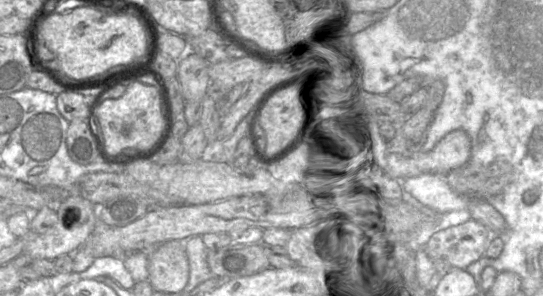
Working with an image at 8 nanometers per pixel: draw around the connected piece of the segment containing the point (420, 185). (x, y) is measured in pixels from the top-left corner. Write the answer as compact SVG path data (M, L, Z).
M426 173L405 179L405 191L436 213L468 210L469 197L455 193L446 173Z

